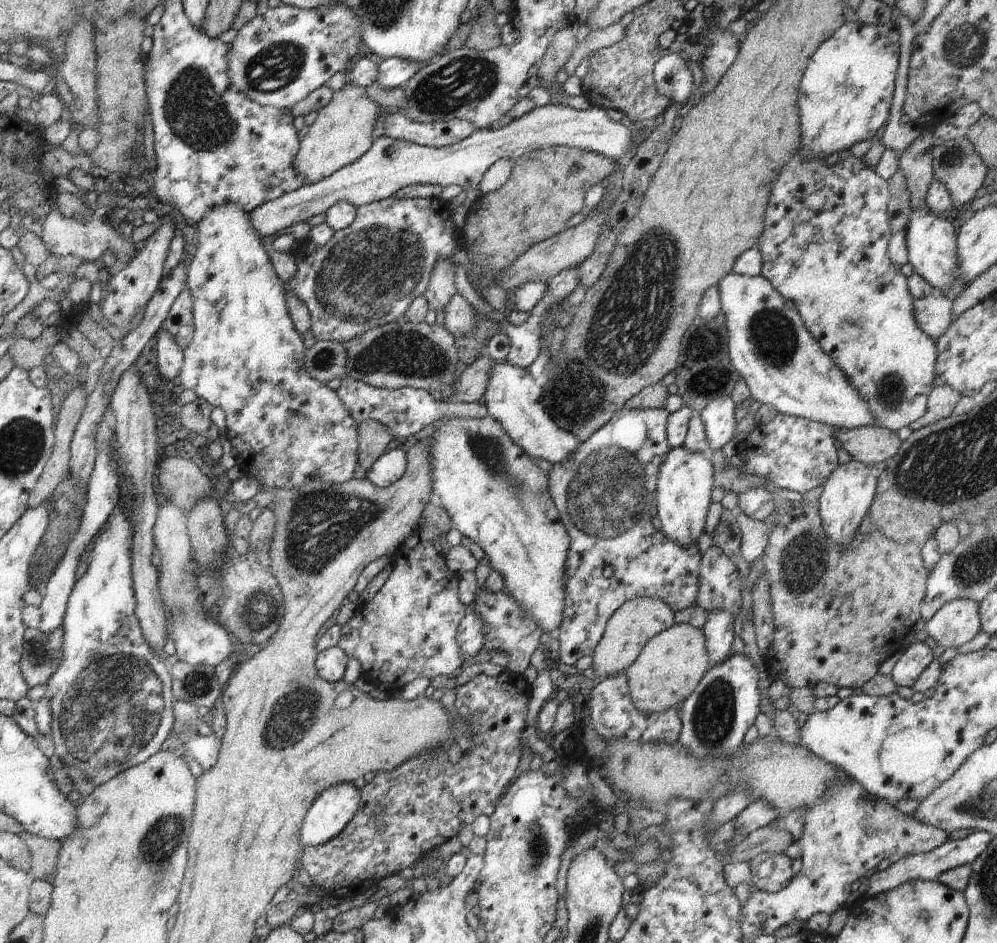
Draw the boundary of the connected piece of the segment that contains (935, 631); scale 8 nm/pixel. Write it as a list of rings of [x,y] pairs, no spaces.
[[[956,599],[944,604],[925,624],[925,632],[942,648],[958,648],[981,631],[979,603]]]

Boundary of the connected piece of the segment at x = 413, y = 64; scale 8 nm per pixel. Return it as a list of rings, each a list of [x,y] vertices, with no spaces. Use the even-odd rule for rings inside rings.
[[[388,57],[378,65],[376,81],[389,89],[406,85],[406,82],[426,64],[400,57]]]

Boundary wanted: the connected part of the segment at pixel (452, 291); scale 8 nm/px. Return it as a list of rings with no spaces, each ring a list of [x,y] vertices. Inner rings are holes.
[[[441,260],[436,263],[430,280],[423,294],[427,298],[429,308],[438,314],[443,314],[446,306],[457,293],[454,282],[454,272],[452,262]]]

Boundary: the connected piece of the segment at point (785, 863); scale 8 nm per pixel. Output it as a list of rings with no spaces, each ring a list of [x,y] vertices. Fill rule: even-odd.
[[[760,852],[750,862],[751,882],[759,891],[767,893],[777,893],[786,888],[796,877],[792,871],[792,859],[785,853]],[[767,858],[774,862],[774,871],[770,876],[761,878],[758,873],[758,865]]]

